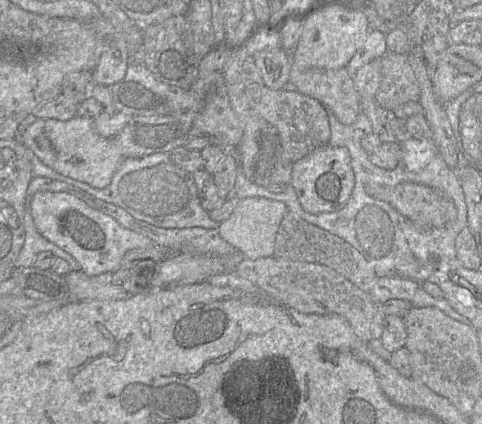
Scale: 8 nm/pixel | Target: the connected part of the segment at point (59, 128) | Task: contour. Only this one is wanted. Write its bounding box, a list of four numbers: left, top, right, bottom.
[22,117,124,189]

